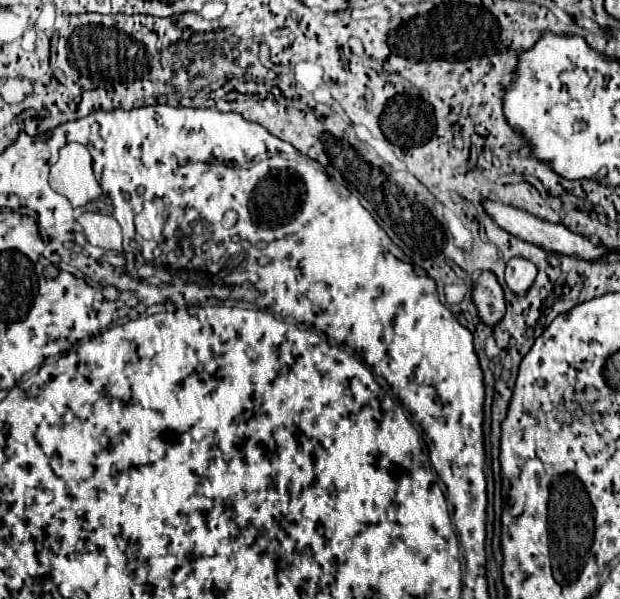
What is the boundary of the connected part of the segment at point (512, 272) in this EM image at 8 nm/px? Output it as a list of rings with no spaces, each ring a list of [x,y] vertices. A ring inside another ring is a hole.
[[[513,257],[509,263],[507,263],[507,269],[505,269],[505,283],[507,287],[515,293],[515,295],[523,295],[527,293],[533,283],[535,283],[535,277],[537,277],[537,267],[523,259],[523,257]]]

